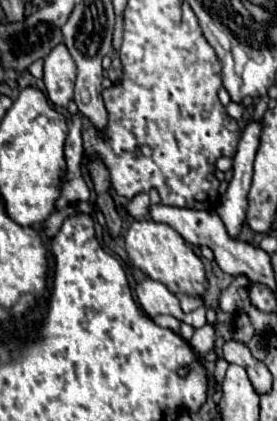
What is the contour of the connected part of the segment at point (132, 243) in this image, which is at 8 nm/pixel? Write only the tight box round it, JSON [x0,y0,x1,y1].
[125,219,207,295]

